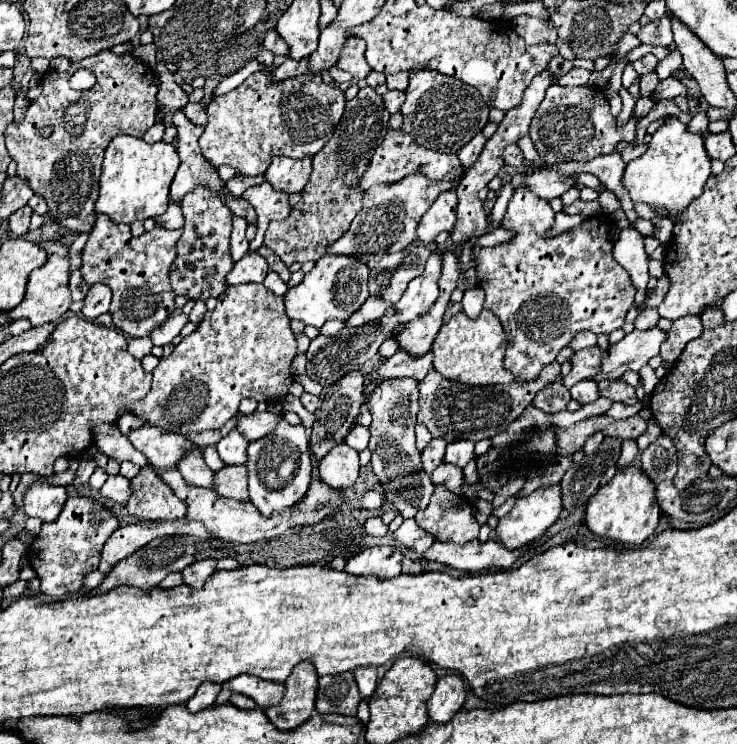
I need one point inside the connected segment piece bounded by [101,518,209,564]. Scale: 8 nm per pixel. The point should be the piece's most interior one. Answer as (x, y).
(125, 540)

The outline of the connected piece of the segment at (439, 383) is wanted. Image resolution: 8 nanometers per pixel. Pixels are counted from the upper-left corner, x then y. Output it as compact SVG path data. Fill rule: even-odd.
M551 362L541 370L541 376L533 382L511 382L503 386L467 386L461 382L453 382L443 378L437 370L429 370L429 374L419 382L419 414L417 422L425 424L427 430L435 438L443 438L447 442L453 440L483 440L503 432L531 402L533 396L557 380L561 372L559 362Z

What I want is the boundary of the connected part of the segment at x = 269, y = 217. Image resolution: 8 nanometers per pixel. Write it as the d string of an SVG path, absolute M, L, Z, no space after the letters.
M267 182L247 188L243 192L243 198L257 212L258 228L255 238L249 244L248 253L256 252L263 245L267 224L273 220L285 220L291 212L291 206L287 202L287 194L273 190Z

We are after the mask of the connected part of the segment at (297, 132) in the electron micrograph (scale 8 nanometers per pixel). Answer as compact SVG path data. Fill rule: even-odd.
M313 72L269 86L265 74L251 74L235 90L209 102L209 122L199 138L199 148L213 166L227 164L243 176L257 176L267 170L273 156L315 156L333 136L345 110L345 94L339 88L329 88Z

